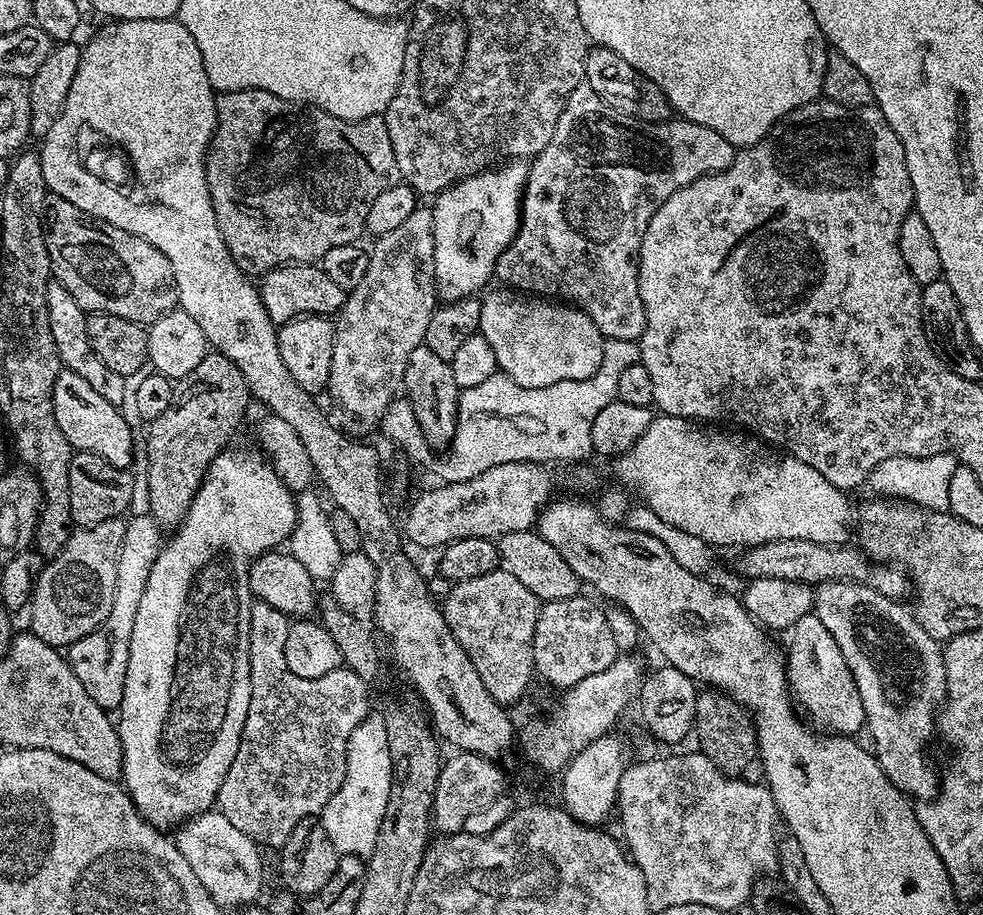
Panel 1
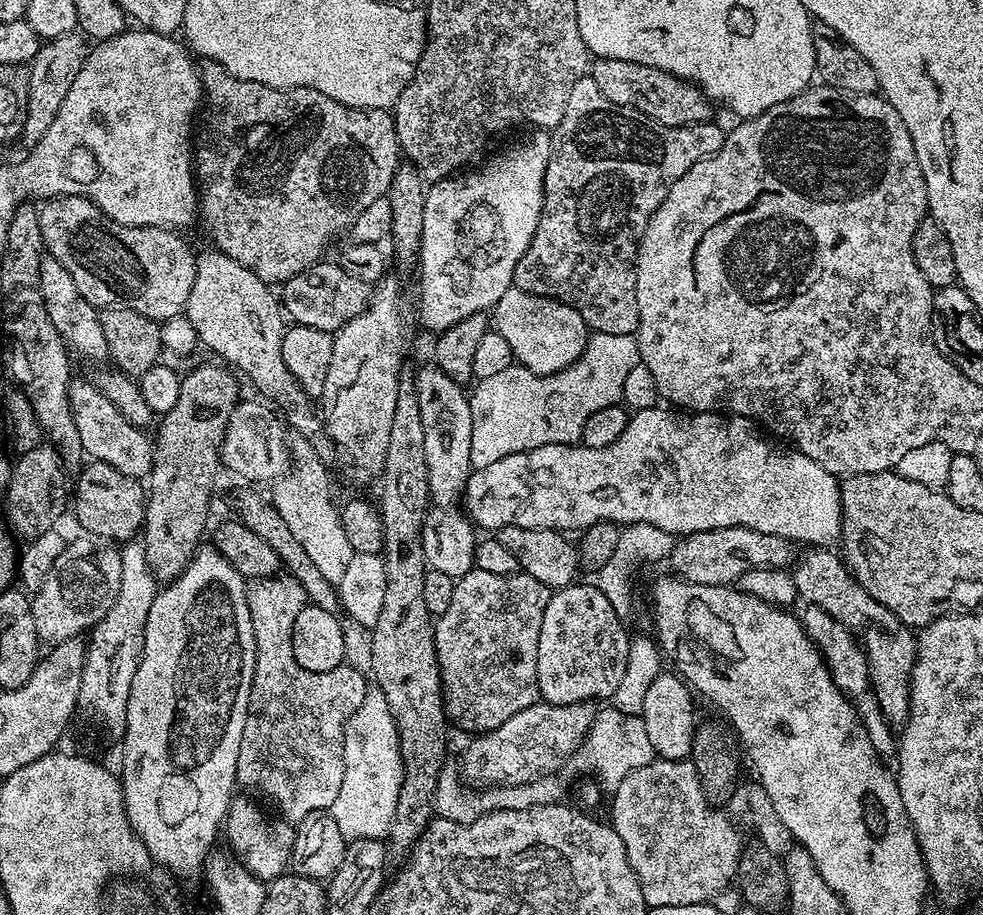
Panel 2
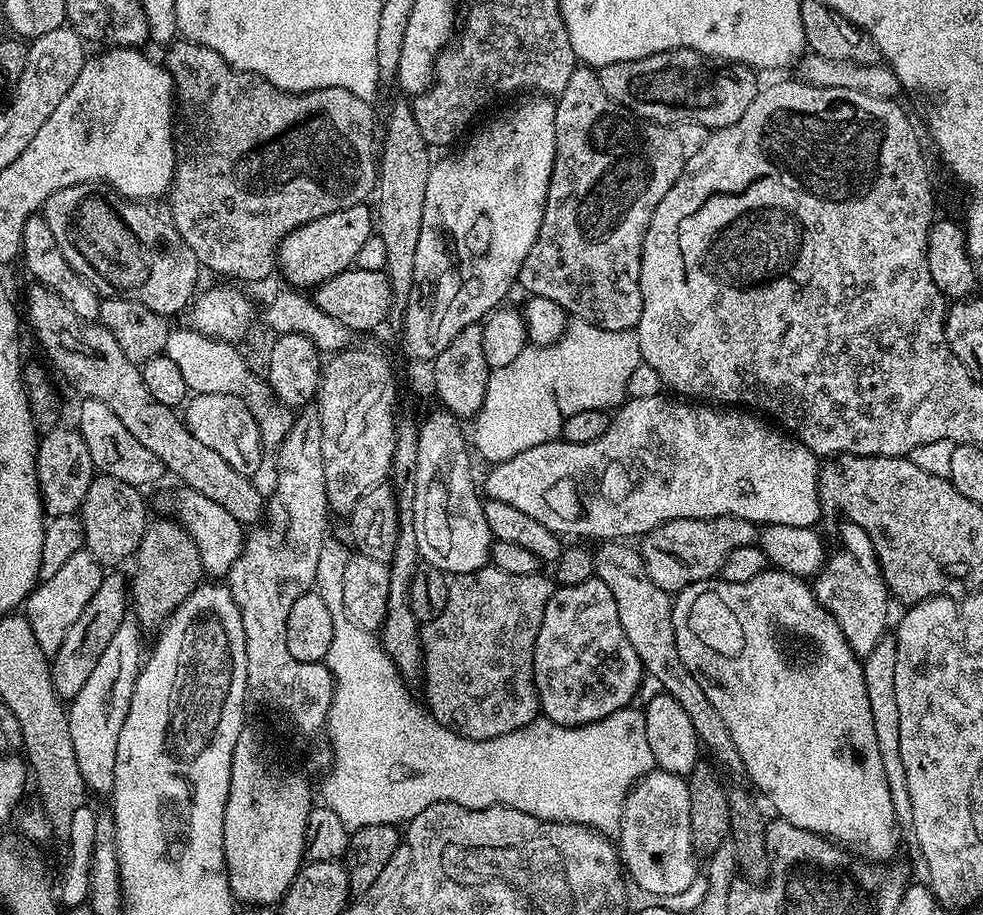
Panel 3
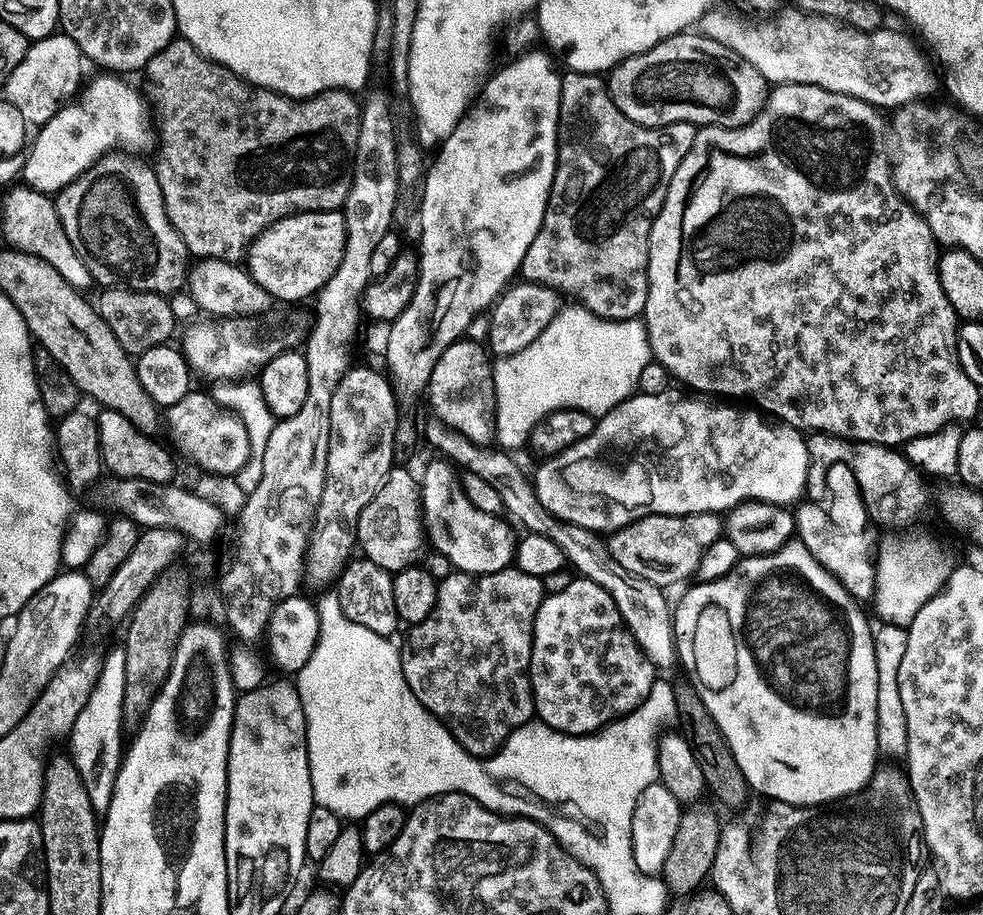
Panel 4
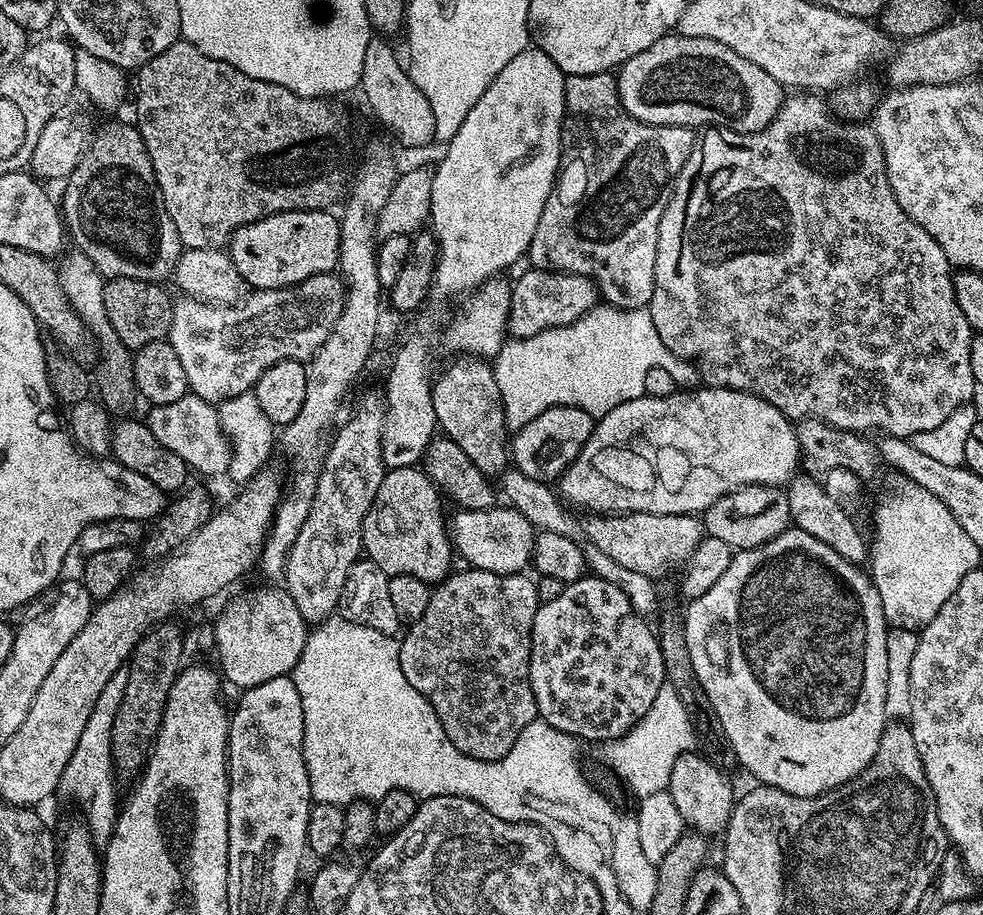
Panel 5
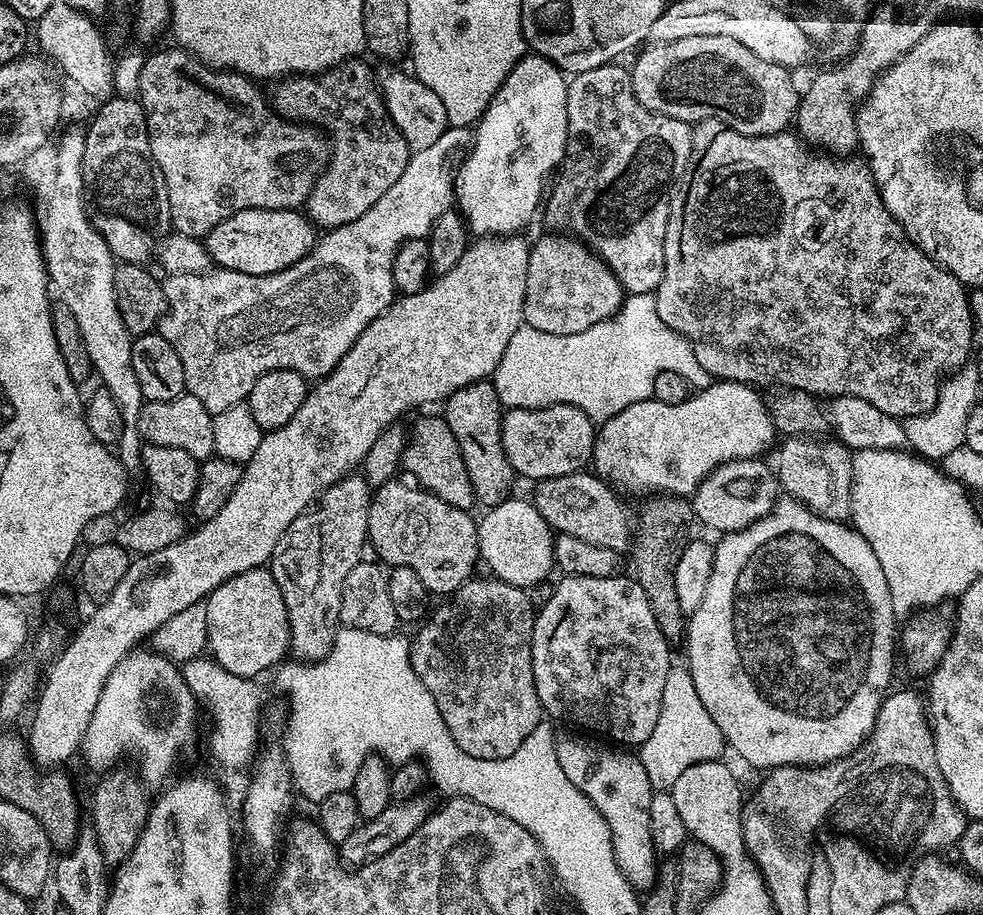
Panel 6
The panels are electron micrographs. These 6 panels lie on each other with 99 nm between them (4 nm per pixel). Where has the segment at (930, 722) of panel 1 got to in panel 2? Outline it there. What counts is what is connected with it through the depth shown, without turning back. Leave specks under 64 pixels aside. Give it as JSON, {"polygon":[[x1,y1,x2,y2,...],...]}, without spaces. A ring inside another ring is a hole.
{"polygon":[[812,546,805,552,808,553,805,556,803,553,799,557,798,563,791,569,797,597,801,601,805,600,803,602,805,605,826,610,835,620,845,624,849,632,858,634,864,651,868,653,870,688,880,703,881,713,893,725,903,725,904,721,908,719,908,685,912,683,912,667,916,665,917,633,903,624,892,612,888,612,886,606,874,602,874,598,870,598,870,594,866,594,862,585,853,580,847,563,841,557,839,560,832,550,824,546]]}

